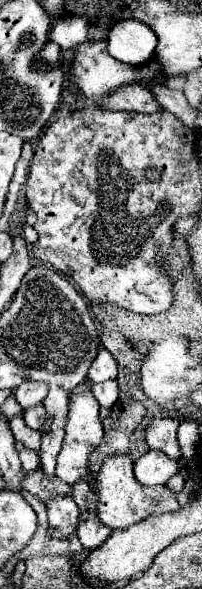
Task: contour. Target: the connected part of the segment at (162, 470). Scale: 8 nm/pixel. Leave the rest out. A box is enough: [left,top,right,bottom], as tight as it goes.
[134,451,178,485]

